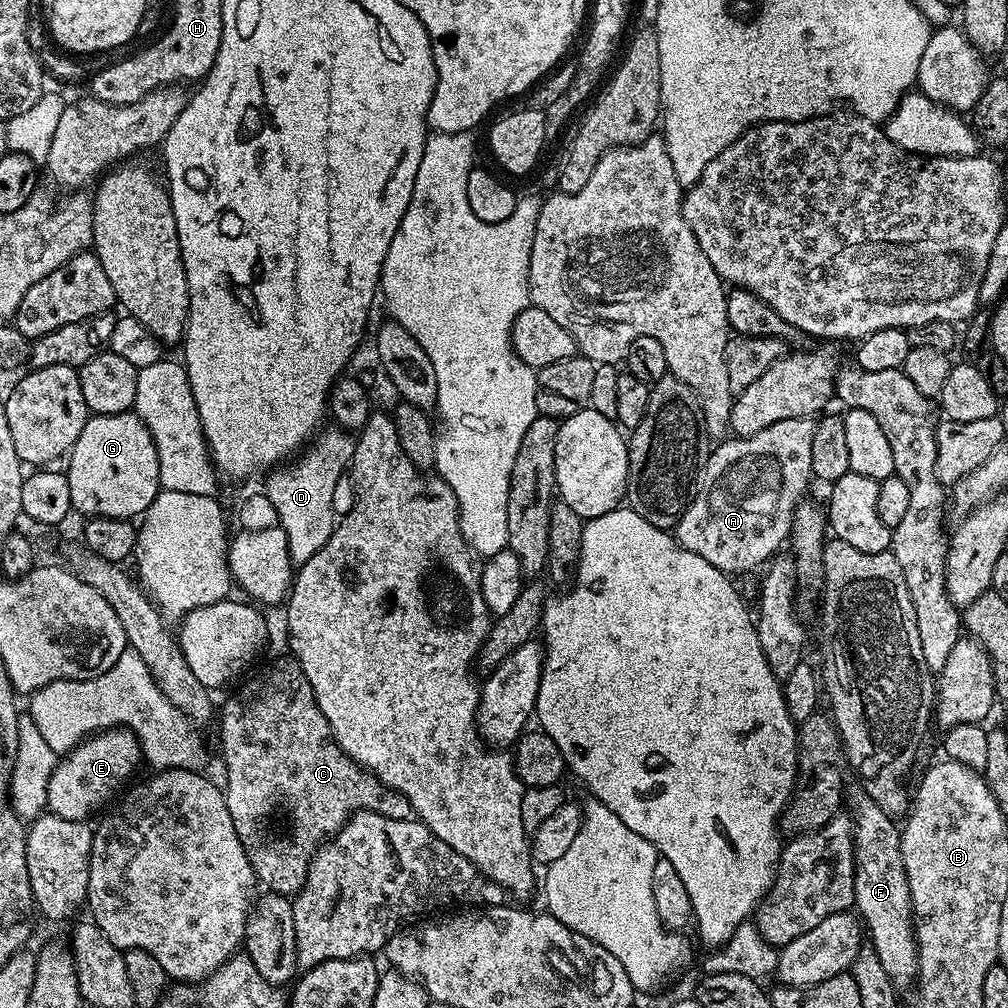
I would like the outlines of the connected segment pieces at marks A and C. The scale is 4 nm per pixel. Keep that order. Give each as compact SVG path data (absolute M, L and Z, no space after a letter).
M786 418L753 436L719 441L708 461L699 465L694 495L674 525L676 543L729 574L767 565L785 547L792 513L813 479L810 449L815 429L815 419Z
M287 658L288 660L276 660L269 668L261 670L257 676L252 676L228 701L224 704L224 709L219 709L218 720L220 716L220 752L224 755L224 772L228 775L228 788L226 784L226 795L228 797L228 809L230 810L230 818L234 822L234 826L241 834L252 832L256 828L256 820L260 820L268 811L271 810L275 804L284 804L284 808L288 811L288 828L292 831L292 837L288 840L288 845L284 844L251 844L247 845L248 860L252 863L252 869L256 872L257 881L267 891L276 892L279 896L286 896L289 898L295 897L297 892L302 890L304 879L308 873L308 867L312 861L313 856L316 855L317 848L324 843L325 840L336 835L337 830L348 821L348 817L355 814L355 812L377 812L386 818L394 818L395 820L410 820L413 819L414 813L410 806L408 799L401 794L395 792L392 788L373 776L371 772L365 772L360 765L355 764L352 759L345 754L335 740L332 738L332 731L326 722L326 718L316 705L316 699L312 693L312 687L306 682L306 678L302 674L300 665L296 663L295 659Z

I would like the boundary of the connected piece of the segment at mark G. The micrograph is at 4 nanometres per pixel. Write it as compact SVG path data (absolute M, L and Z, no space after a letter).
M125 414L123 416L98 416L89 415L86 426L82 426L82 434L78 434L78 442L74 442L72 451L66 457L66 471L70 482L70 502L77 513L81 512L81 517L105 516L106 518L118 518L119 520L132 520L143 517L144 511L154 502L154 498L161 492L159 482L159 462L158 451L155 449L154 438L151 437L150 430L135 414Z

